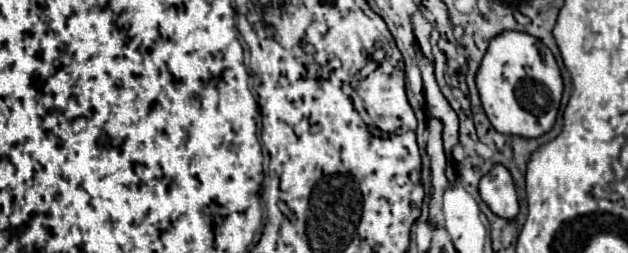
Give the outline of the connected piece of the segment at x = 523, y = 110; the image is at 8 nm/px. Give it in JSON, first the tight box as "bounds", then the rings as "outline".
{"bounds":[475,31,563,137],"outline":[[[503,31],[495,35],[481,59],[475,83],[483,109],[499,133],[539,137],[555,123],[563,95],[563,81],[549,47],[523,31]]]}

